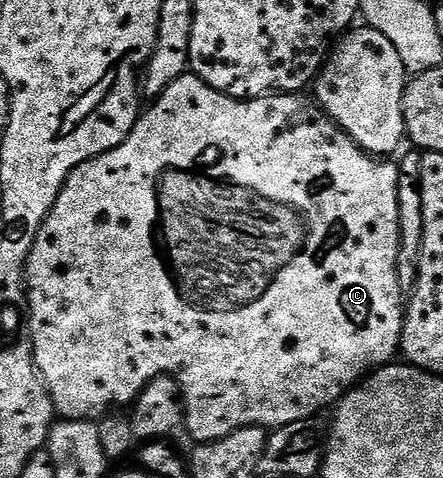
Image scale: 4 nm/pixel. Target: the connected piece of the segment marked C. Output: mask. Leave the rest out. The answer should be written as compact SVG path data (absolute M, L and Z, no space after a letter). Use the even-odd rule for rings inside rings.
M185 74L177 78L154 101L151 109L144 111L139 121L133 126L129 138L121 142L113 150L77 166L69 174L63 184L61 194L57 194L57 202L53 202L53 210L45 218L41 230L37 230L37 238L33 242L33 250L29 250L25 287L27 289L27 307L29 309L29 331L31 334L31 349L35 355L35 365L43 385L51 399L56 413L65 420L90 420L102 417L112 410L119 410L122 404L134 405L135 400L145 390L149 382L159 376L172 376L183 391L183 406L185 409L185 429L192 436L192 441L206 442L220 440L242 428L266 428L274 430L281 426L289 426L293 422L310 420L320 415L322 408L330 409L376 368L382 368L396 359L401 342L401 330L405 315L405 294L397 282L397 250L399 249L399 207L397 206L397 186L399 185L399 164L376 158L370 152L357 146L347 132L342 132L338 124L330 119L314 99L303 94L268 94L259 96L256 100L234 100L231 96L213 90L204 80L194 74Z

